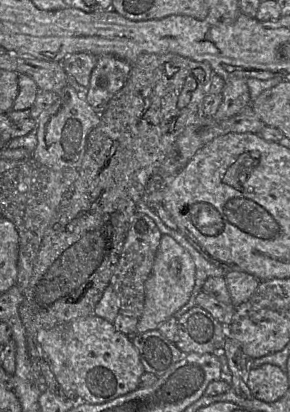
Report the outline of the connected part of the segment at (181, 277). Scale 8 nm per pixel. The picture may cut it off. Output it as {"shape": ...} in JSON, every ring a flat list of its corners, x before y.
{"shape":[[163,234,156,253,152,272,145,284,145,305,138,319,137,332,154,330,173,317,190,299,195,286,196,267,190,253,173,237]]}

